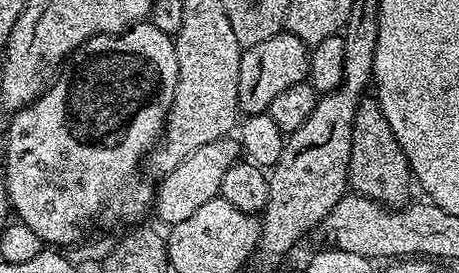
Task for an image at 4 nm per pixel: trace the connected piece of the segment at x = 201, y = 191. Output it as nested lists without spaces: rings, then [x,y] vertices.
[[[224,138],[217,142],[209,142],[209,146],[201,146],[201,150],[193,150],[185,162],[181,162],[171,172],[162,177],[157,184],[157,191],[153,196],[153,212],[164,220],[167,226],[177,222],[185,222],[189,214],[194,214],[198,208],[205,206],[221,190],[221,178],[225,178],[225,170],[233,166],[240,159],[240,142],[235,138]]]

